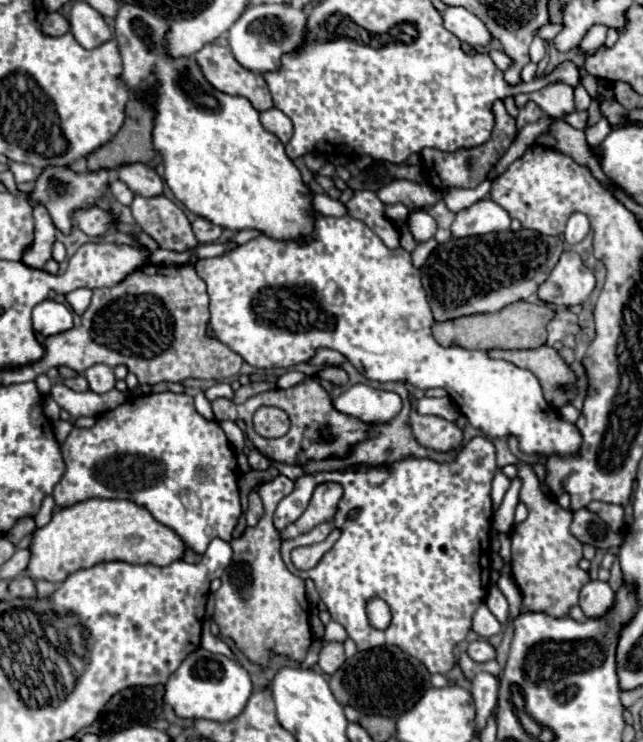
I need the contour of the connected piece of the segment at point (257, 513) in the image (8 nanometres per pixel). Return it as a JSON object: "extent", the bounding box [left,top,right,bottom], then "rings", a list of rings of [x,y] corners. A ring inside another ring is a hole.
{"extent":[246,492,264,526],"rings":[[[250,492],[248,508],[246,508],[246,522],[248,522],[248,526],[256,526],[262,514],[264,514],[264,506],[262,506],[262,500],[260,500],[258,492]]]}

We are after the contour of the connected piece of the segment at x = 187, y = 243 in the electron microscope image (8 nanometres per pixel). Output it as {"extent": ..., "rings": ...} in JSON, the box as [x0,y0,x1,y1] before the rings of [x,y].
{"extent":[130,194,196,250],"rings":[[[164,194],[160,196],[134,196],[130,204],[132,216],[150,234],[160,248],[168,250],[190,250],[196,246],[196,236],[192,234],[186,214]]]}

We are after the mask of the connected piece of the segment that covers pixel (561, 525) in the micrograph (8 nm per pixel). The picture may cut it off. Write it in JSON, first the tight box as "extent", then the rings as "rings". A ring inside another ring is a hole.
{"extent":[512,462,588,616],"rings":[[[518,462],[518,478],[522,480],[520,500],[528,506],[528,518],[514,526],[512,538],[512,576],[522,590],[520,612],[544,612],[548,616],[570,616],[570,608],[578,606],[580,588],[588,584],[588,572],[580,570],[582,544],[572,536],[572,512],[564,510],[556,500],[544,498],[540,480],[526,462]]]}

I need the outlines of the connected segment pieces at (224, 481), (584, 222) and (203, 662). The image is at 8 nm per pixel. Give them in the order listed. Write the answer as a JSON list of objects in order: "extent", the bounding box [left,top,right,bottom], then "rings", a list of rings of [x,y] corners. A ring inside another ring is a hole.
[{"extent":[52,392,242,554],"rings":[[[160,392],[126,400],[118,408],[98,416],[92,428],[74,428],[62,446],[62,456],[66,472],[52,492],[57,506],[74,506],[90,498],[132,500],[144,506],[158,522],[172,528],[196,554],[204,554],[212,538],[230,542],[238,518],[242,516],[236,454],[220,422],[200,416],[194,408],[194,398],[188,394]],[[184,498],[198,498],[198,504],[186,508]]]},{"extent":[564,212,590,244],"rings":[[[576,212],[568,218],[568,224],[566,224],[566,230],[564,230],[564,238],[568,244],[578,244],[586,238],[586,234],[590,232],[590,222],[584,214]]]},{"extent":[164,648,252,722],"rings":[[[198,648],[168,678],[164,690],[166,690],[164,702],[172,706],[176,716],[188,718],[188,720],[206,718],[206,720],[216,720],[216,722],[228,722],[244,710],[252,694],[252,682],[250,682],[248,672],[232,658]]]}]

